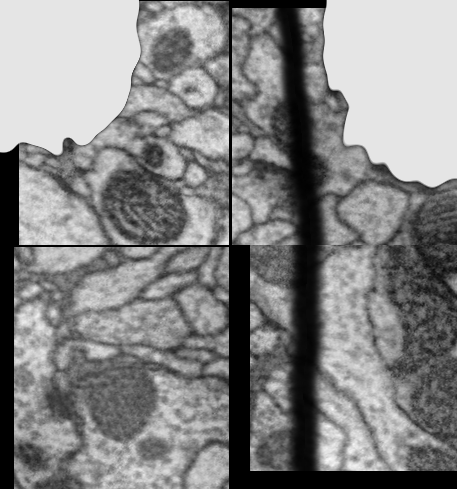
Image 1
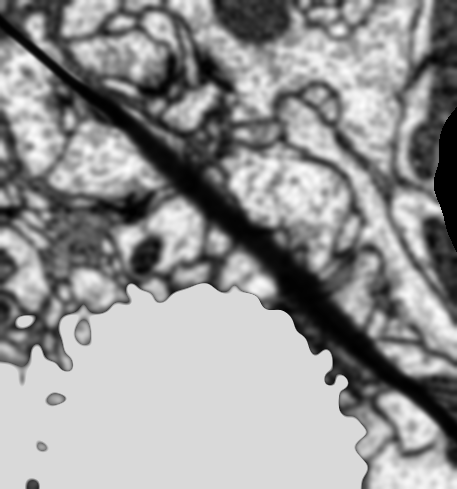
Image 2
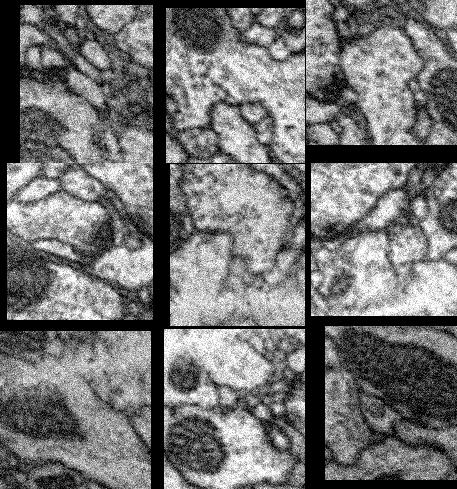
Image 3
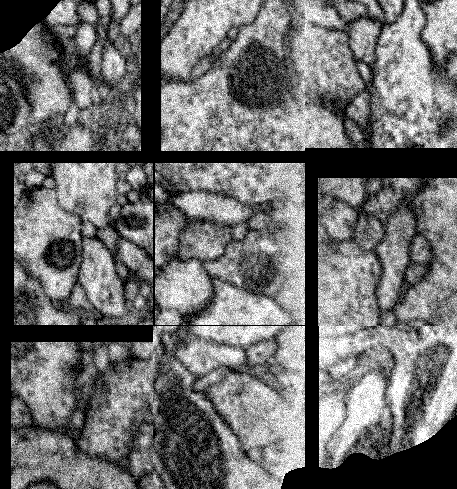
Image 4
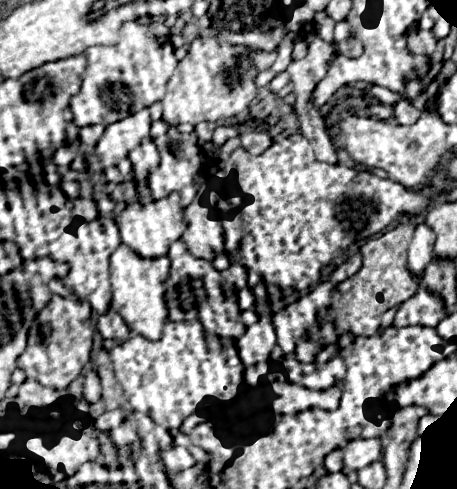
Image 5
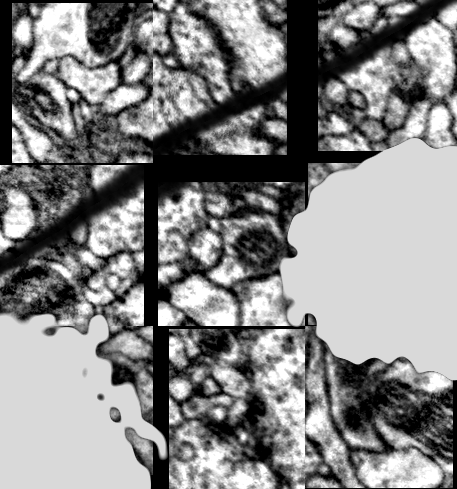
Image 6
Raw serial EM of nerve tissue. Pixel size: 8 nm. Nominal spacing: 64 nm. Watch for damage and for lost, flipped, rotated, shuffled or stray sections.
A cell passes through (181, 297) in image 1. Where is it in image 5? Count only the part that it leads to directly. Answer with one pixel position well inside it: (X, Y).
(424, 308)

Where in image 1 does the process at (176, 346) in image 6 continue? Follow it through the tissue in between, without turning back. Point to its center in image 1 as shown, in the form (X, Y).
(223, 68)

